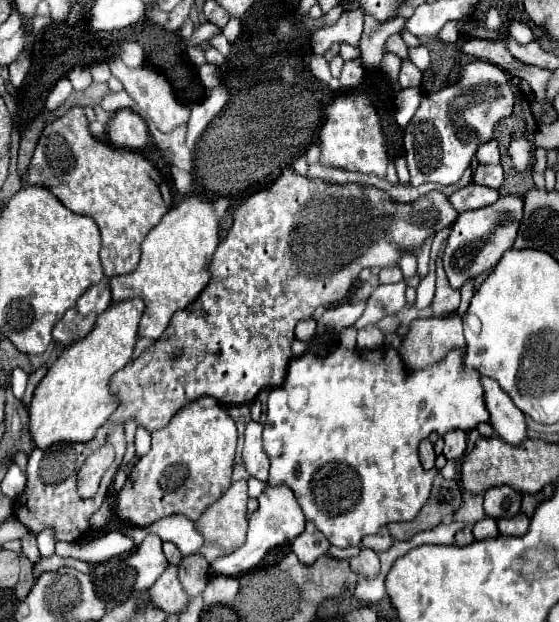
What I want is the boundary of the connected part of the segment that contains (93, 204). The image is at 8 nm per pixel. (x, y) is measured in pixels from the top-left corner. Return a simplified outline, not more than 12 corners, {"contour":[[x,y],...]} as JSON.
{"contour":[[82,106],[44,128],[26,184],[94,218],[128,274],[172,206],[142,154],[94,138]]}

